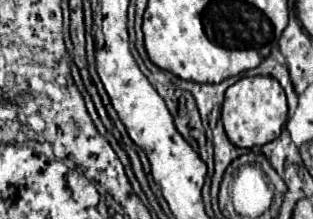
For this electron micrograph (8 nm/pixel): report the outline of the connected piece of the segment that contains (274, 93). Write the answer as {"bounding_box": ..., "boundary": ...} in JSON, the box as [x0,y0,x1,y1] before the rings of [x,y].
{"bounding_box":[222,76,288,148],"boundary":[[[244,76],[226,90],[226,100],[222,106],[222,122],[230,142],[238,148],[264,146],[276,140],[288,118],[288,104],[284,90],[270,76]]]}

